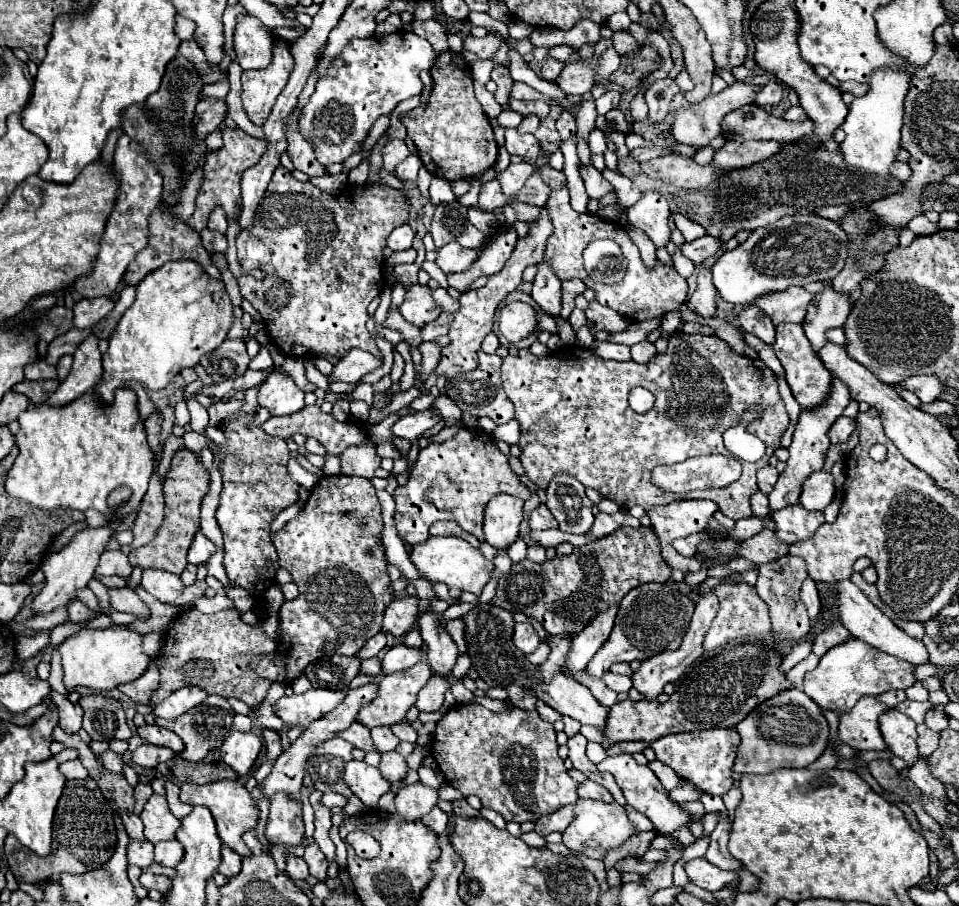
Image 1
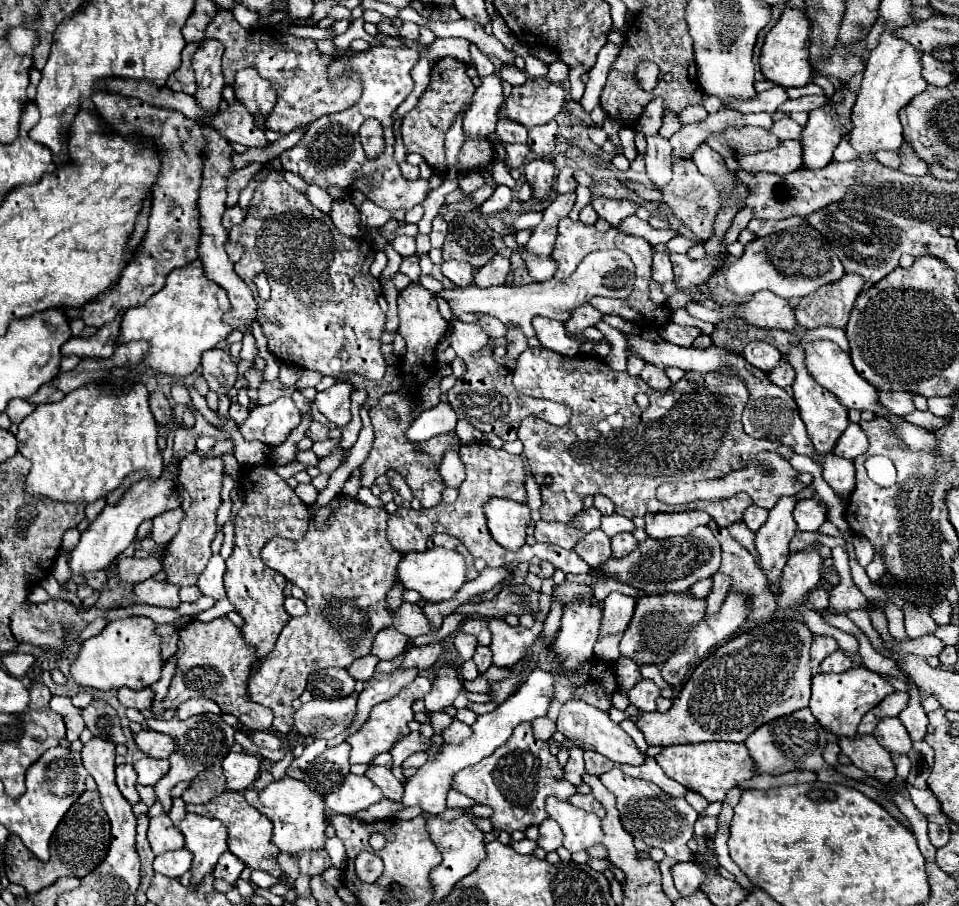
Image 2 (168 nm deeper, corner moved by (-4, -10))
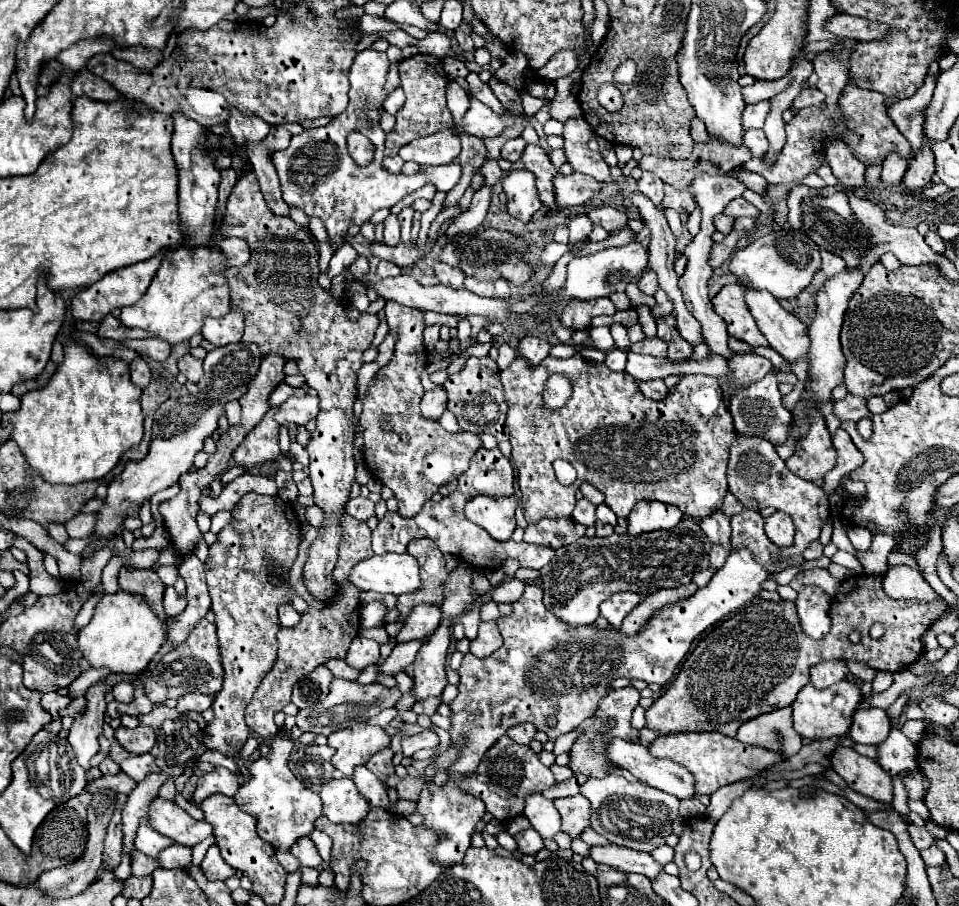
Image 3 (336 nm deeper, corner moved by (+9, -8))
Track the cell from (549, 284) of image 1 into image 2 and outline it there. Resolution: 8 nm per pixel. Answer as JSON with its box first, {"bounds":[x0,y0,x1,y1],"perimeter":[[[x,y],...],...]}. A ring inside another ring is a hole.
{"bounds":[532,315,580,357],"perimeter":[[[536,315],[536,319],[532,319],[532,327],[536,329],[536,337],[540,339],[542,347],[556,351],[560,355],[568,355],[568,357],[578,355],[580,343],[566,333],[564,323]]]}

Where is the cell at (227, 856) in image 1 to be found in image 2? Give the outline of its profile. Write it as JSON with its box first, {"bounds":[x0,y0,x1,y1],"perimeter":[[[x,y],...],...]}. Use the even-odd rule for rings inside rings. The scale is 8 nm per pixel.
{"bounds":[214,851,244,885],"perimeter":[[[226,851],[220,857],[220,861],[218,861],[216,869],[214,869],[214,877],[216,879],[224,879],[224,881],[228,881],[228,883],[234,885],[240,879],[242,869],[244,869],[244,863],[236,855],[232,855],[230,851]]]}

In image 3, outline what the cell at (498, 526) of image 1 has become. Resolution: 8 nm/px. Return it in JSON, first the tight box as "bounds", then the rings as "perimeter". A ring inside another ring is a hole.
{"bounds":[465,495,517,541],"perimeter":[[[477,495],[465,505],[465,515],[469,521],[483,527],[493,539],[507,541],[515,531],[515,509],[517,497],[489,497]]]}

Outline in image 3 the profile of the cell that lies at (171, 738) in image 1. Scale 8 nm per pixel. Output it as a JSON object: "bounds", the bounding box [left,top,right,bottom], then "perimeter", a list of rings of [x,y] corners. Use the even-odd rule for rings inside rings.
{"bounds":[115,725,155,755],"perimeter":[[[121,725],[119,729],[115,729],[115,739],[129,753],[141,755],[141,753],[149,753],[151,747],[155,745],[155,731],[147,725],[139,725],[137,729],[127,729]]]}

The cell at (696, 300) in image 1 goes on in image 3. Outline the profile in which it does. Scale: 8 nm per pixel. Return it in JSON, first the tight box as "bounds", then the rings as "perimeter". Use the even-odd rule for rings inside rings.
{"bounds":[627,337,667,359],"perimeter":[[[653,337],[653,339],[643,339],[639,343],[631,343],[627,351],[633,351],[633,353],[645,353],[645,355],[653,355],[653,357],[659,357],[663,359],[665,357],[665,351],[667,351],[667,343]]]}

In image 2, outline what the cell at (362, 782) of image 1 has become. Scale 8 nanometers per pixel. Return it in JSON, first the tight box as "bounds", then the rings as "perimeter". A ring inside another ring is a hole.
{"bounds":[326,775,382,815],"perimeter":[[[348,775],[336,793],[326,797],[326,807],[334,813],[354,815],[356,811],[368,809],[370,805],[382,801],[382,791],[366,775]]]}

